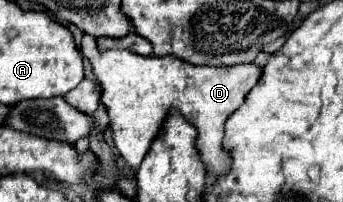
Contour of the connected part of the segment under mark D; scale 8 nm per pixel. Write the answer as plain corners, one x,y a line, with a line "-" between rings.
85,34
81,52
89,58
93,72
103,90
103,104
107,106
113,130
113,142
129,168
137,170
149,152
153,140
159,136
167,114
177,110
197,130
197,152
207,168
207,174
215,178
225,176
231,168
231,152
223,146
225,120
235,112
249,90
261,78
259,64
243,64
231,68
209,68
185,64
177,56
139,56
127,50
109,50
99,54
95,38

